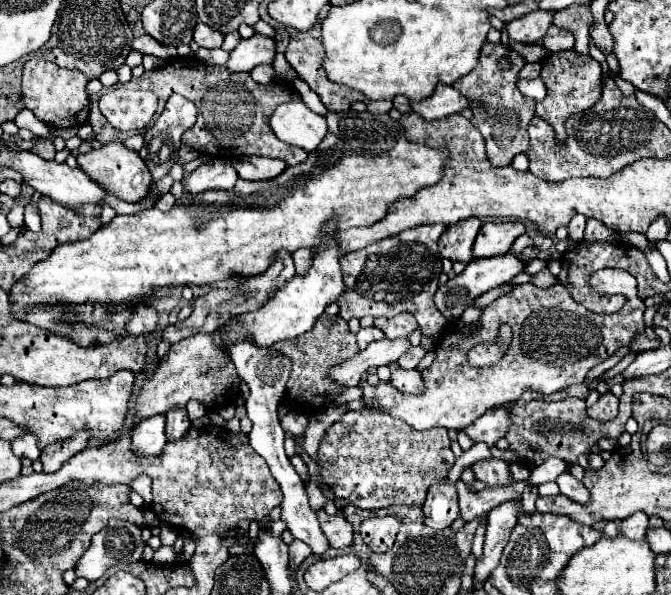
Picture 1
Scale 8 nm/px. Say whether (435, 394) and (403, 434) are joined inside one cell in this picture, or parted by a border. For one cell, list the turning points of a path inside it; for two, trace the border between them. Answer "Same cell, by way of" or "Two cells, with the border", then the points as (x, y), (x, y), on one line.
Two cells, with the border (365, 407), (380, 408), (389, 412), (399, 422), (407, 423), (415, 428), (415, 430), (430, 430), (436, 427), (448, 429)

